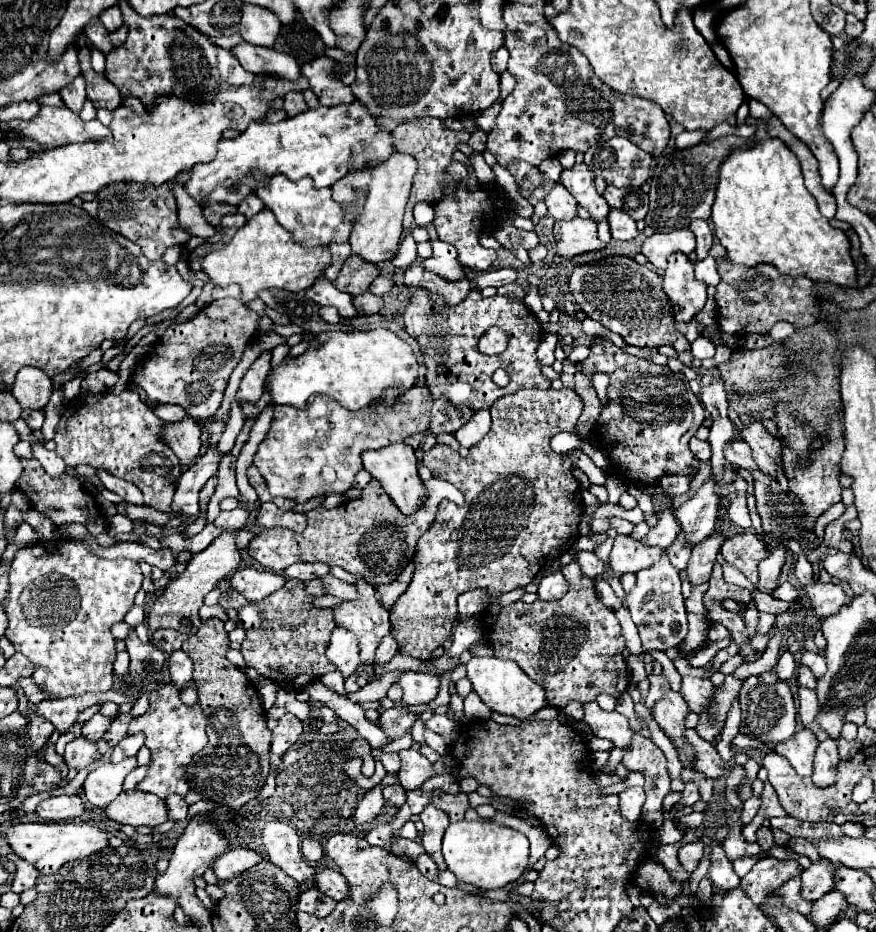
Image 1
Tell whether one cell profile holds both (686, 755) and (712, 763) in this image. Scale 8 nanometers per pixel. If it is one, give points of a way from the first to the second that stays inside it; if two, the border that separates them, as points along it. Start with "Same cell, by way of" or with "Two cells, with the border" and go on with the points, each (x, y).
Two cells, with the border (685, 727), (683, 737), (687, 740), (687, 743), (691, 745), (692, 750), (694, 751), (694, 757), (691, 763), (691, 768)

